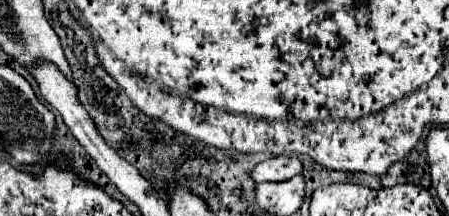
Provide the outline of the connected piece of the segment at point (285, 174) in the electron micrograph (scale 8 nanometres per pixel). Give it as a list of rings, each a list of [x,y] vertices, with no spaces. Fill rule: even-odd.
[[[276,156],[260,162],[252,170],[254,182],[284,182],[302,172],[302,164],[296,156]]]

